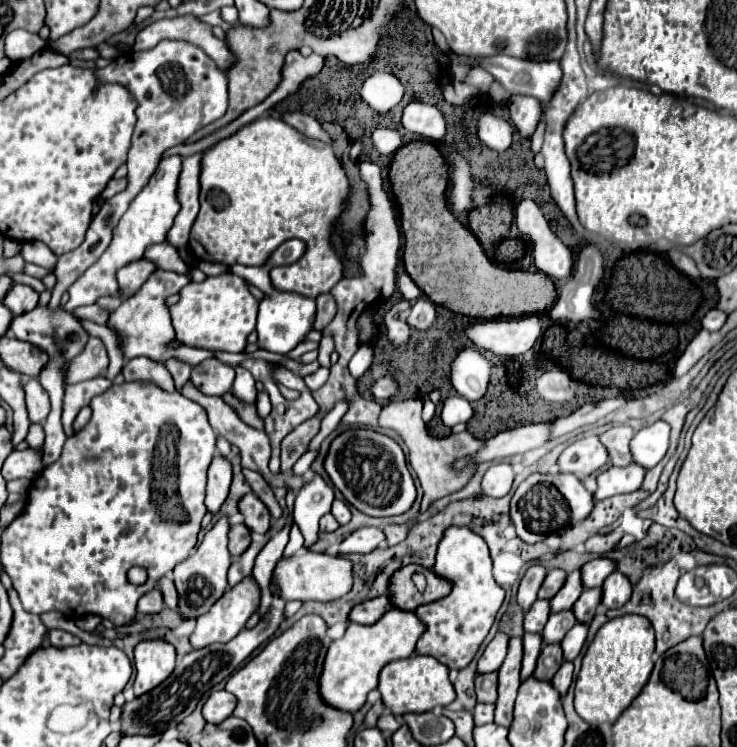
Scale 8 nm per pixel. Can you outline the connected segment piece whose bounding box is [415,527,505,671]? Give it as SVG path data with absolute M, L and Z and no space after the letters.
M449 527L439 543L437 561L433 571L451 583L451 593L433 603L415 609L417 617L427 625L427 631L417 641L419 655L431 655L449 669L465 669L483 639L487 637L499 607L503 605L505 591L495 583L491 575L491 557L487 543L475 535L469 527Z

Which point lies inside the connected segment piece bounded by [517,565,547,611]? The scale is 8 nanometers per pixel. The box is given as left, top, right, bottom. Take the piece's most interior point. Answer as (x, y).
(530, 584)

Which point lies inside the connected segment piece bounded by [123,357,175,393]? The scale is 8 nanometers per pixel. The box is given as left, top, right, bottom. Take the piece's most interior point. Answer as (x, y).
(142, 369)

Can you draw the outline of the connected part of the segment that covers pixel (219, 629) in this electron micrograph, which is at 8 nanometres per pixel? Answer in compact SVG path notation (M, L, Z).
M247 577L247 581L239 581L239 585L229 587L227 593L223 593L223 597L203 617L197 619L197 627L191 635L191 645L195 649L201 649L211 643L231 641L245 627L249 617L257 611L259 601L261 601L261 587L257 585L257 581L253 577Z

